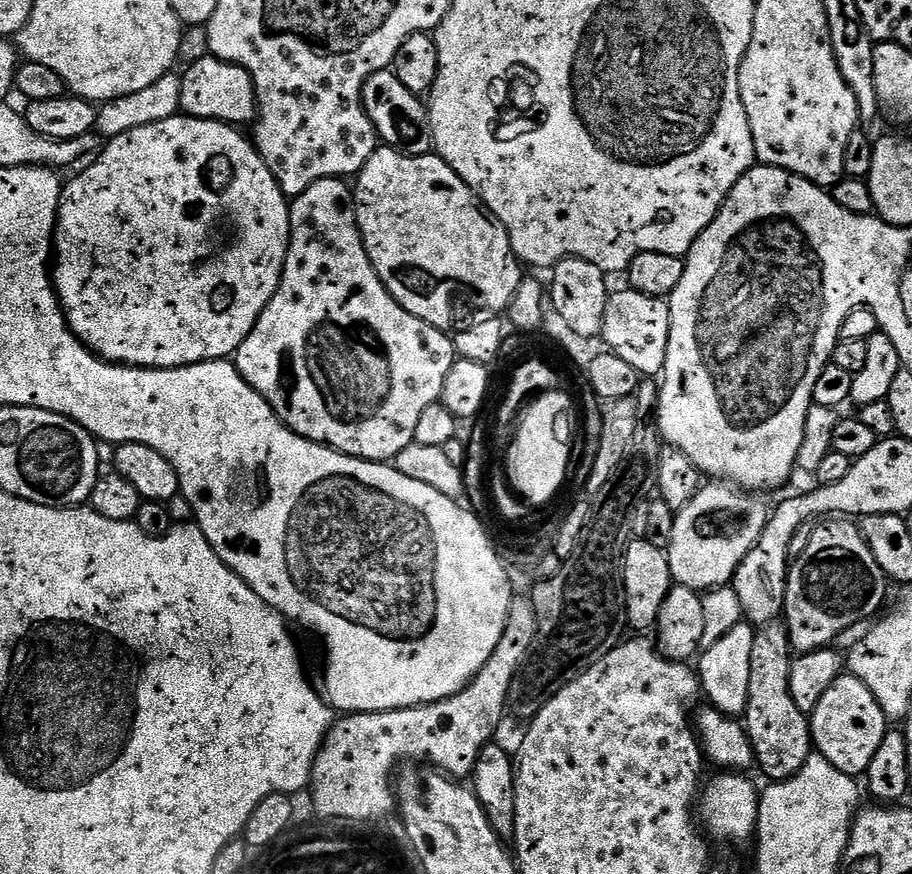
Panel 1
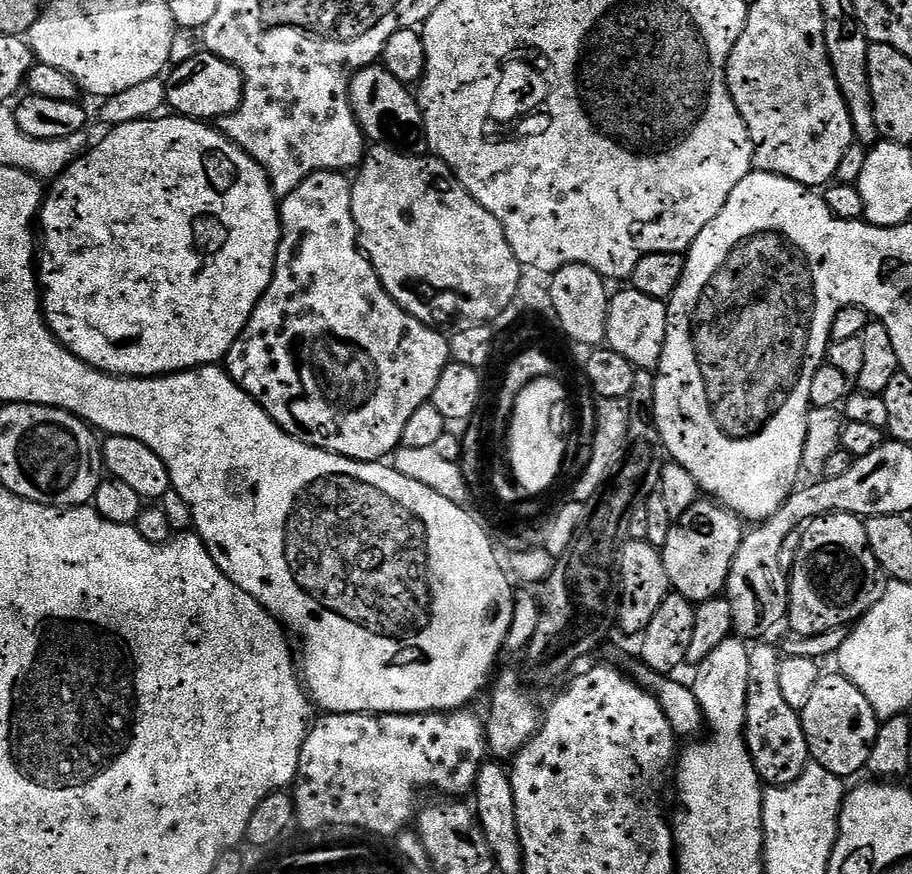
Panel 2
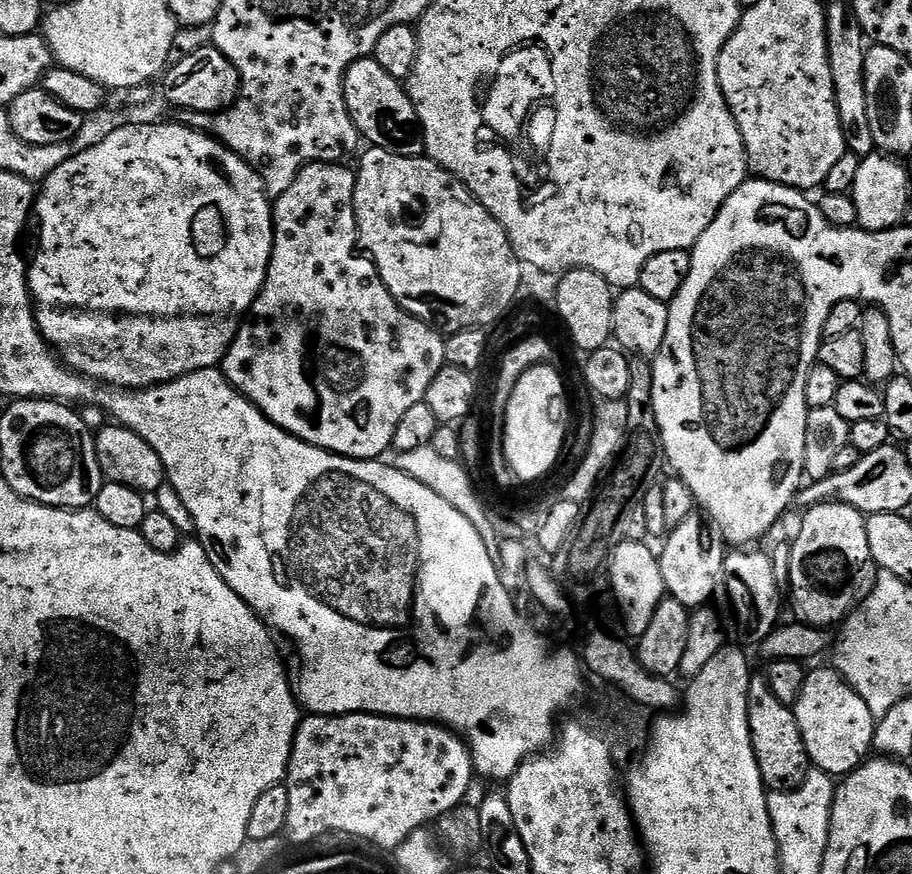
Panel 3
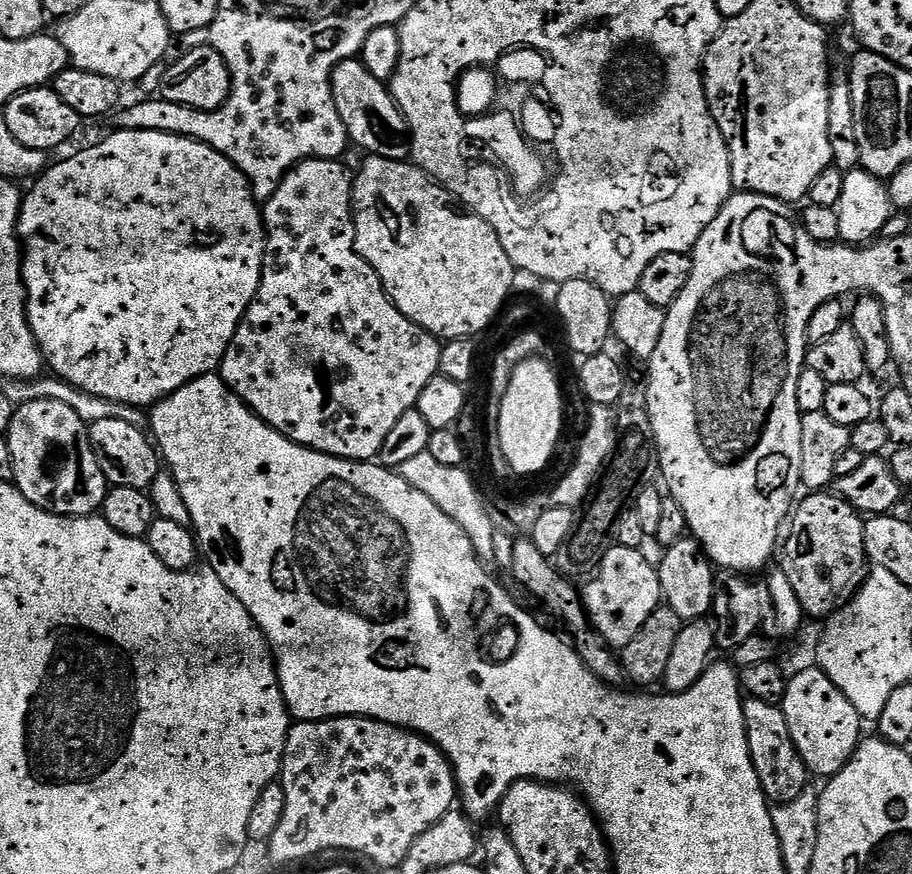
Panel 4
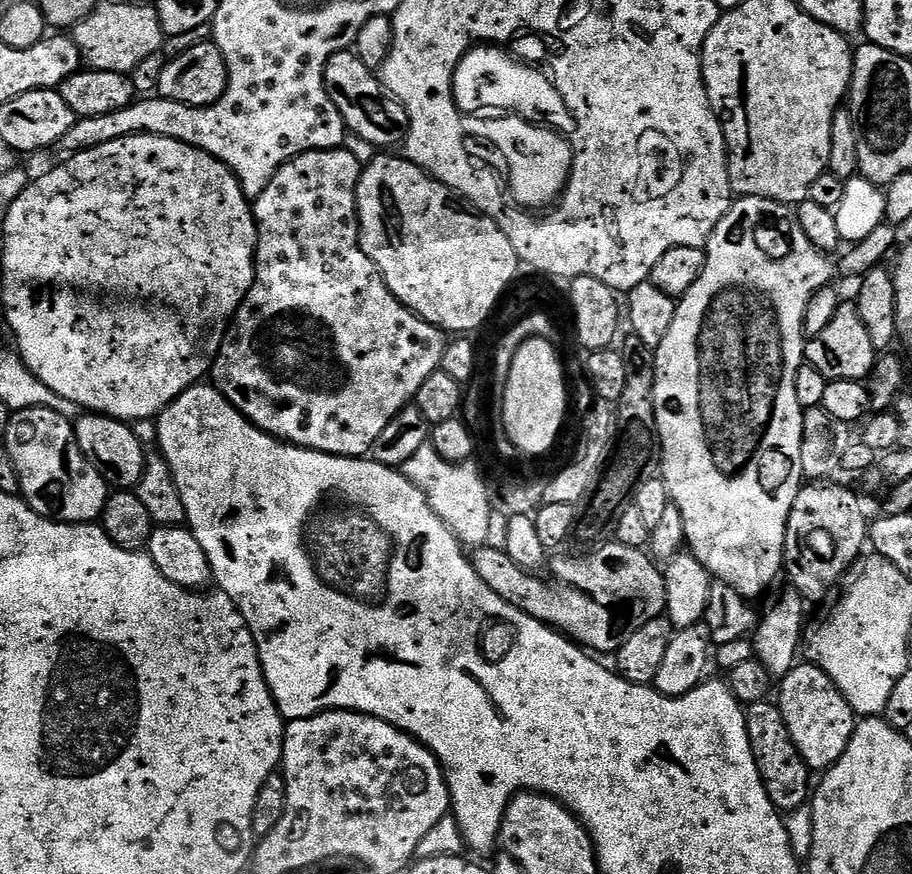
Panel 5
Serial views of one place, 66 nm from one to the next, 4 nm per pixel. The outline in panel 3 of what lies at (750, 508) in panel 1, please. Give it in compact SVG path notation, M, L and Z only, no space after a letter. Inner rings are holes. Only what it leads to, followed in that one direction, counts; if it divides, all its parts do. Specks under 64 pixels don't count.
M693 514L682 526L671 529L664 542L664 552L659 553L659 558L667 595L690 610L705 607L726 580L726 548L719 531L703 515Z

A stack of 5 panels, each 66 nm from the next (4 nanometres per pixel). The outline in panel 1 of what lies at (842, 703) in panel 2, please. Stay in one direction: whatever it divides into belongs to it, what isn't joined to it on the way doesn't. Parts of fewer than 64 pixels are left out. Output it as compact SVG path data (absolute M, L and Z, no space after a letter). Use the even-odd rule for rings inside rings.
M842 674L834 686L818 698L818 706L814 706L810 714L810 723L813 749L826 758L830 766L838 766L842 774L853 778L867 773L874 754L878 754L878 746L882 746L882 738L890 731L890 721L882 706L878 706L878 698L874 698L867 686L851 674Z

